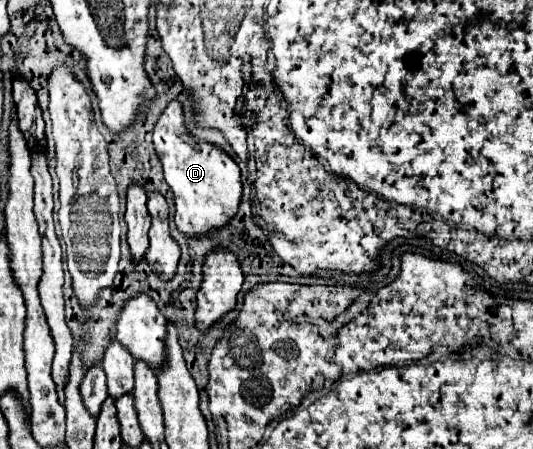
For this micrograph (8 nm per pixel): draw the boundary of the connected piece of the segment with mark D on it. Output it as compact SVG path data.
M171 101L159 117L153 131L155 151L163 163L165 181L175 195L175 225L191 239L205 237L215 229L225 227L239 211L241 205L241 171L237 163L221 149L201 143L191 137L183 123L183 107L179 101Z

